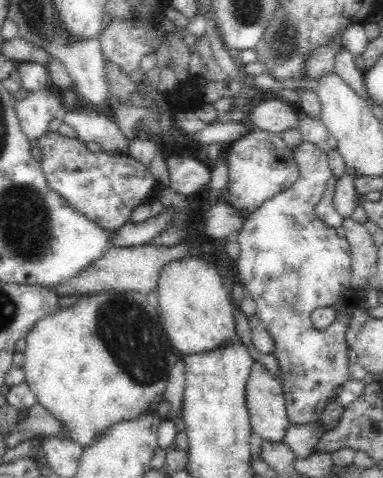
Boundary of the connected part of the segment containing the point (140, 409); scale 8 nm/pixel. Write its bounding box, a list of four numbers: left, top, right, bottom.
[23,291,179,449]

